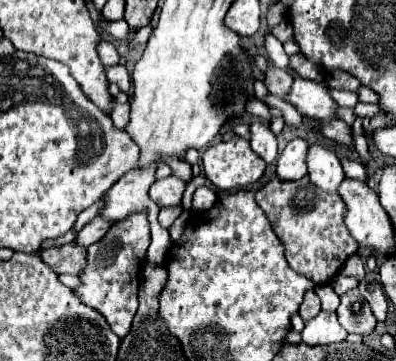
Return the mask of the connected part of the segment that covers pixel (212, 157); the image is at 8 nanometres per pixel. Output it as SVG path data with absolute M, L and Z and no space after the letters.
M234 137L208 147L202 155L202 165L206 177L224 191L242 189L256 183L266 169L266 163L254 155L244 137Z

